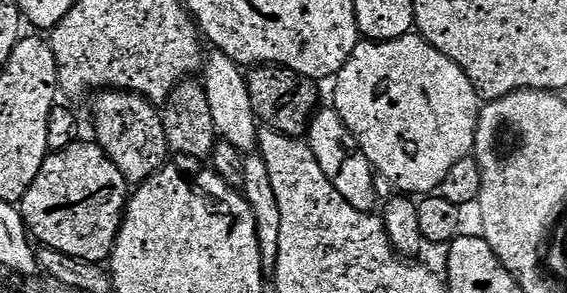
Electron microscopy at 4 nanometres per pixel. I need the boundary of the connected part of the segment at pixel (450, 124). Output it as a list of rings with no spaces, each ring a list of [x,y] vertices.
[[[409,33],[400,36],[399,39],[384,39],[381,41],[360,41],[356,49],[348,57],[348,61],[339,69],[334,83],[334,103],[333,110],[338,112],[339,117],[344,121],[344,125],[354,135],[354,140],[358,143],[358,148],[368,157],[370,166],[374,168],[379,176],[382,175],[390,183],[395,183],[397,190],[402,193],[409,193],[414,197],[425,197],[437,192],[441,188],[446,174],[450,172],[452,165],[456,161],[467,158],[474,150],[474,126],[478,124],[478,112],[480,110],[480,92],[474,86],[474,82],[466,76],[466,71],[456,65],[444,53],[440,53],[429,41],[422,38],[417,33]]]

